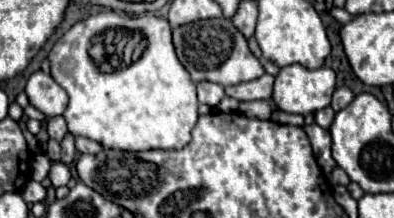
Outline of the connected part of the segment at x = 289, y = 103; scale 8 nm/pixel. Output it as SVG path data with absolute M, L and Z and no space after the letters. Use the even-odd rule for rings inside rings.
M291 64L279 70L271 100L287 114L309 116L329 106L335 90L335 72L331 68L307 70L301 64Z

